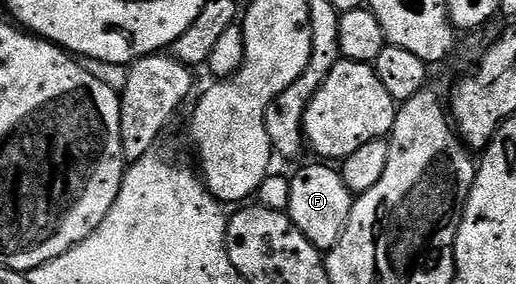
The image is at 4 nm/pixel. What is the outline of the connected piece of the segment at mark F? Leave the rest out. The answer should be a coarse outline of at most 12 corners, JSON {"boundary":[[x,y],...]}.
{"boundary":[[331,164],[290,177],[287,215],[321,251],[333,249],[354,195]]}

